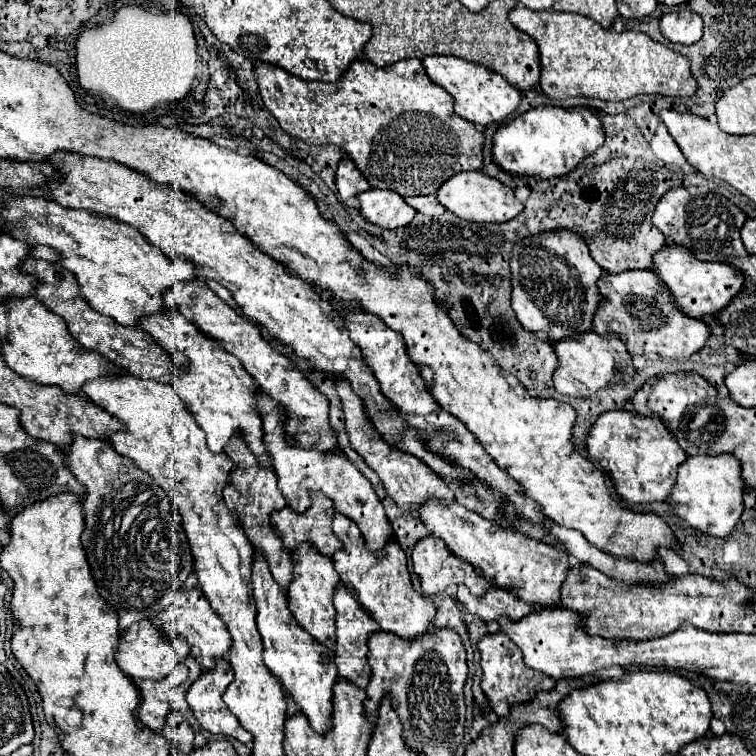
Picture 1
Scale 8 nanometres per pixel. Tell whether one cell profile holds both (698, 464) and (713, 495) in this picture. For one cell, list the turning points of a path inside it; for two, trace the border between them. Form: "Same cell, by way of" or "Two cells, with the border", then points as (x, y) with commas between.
Same cell, by way of (714, 479)

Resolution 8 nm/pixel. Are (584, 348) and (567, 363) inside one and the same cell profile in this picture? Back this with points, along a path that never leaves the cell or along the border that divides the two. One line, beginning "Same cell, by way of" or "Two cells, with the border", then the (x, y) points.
Same cell, by way of (566, 353)

